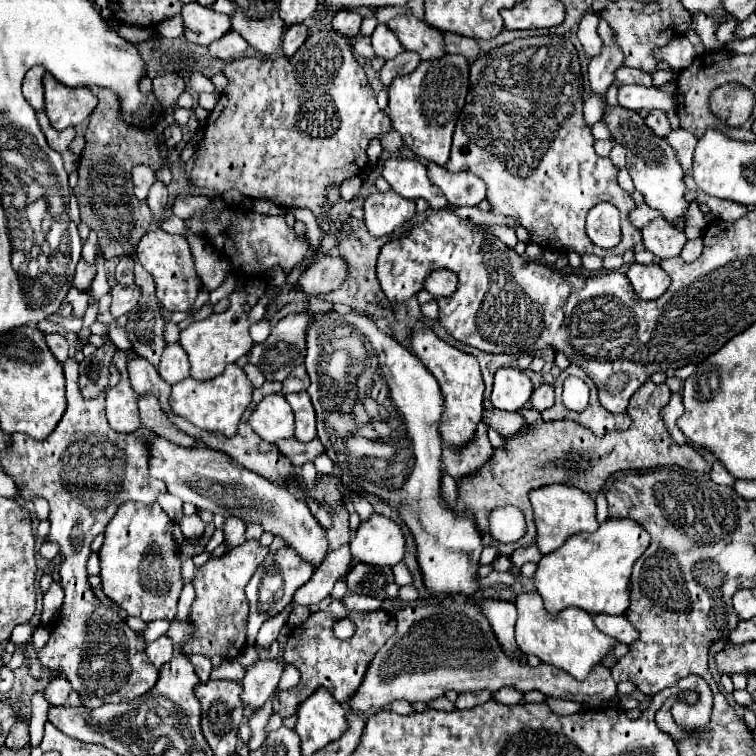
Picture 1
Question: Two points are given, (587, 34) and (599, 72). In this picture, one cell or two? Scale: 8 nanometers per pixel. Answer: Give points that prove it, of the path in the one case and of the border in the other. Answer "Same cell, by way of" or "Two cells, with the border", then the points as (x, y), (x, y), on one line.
Two cells, with the border (592, 57), (599, 56), (604, 51), (603, 38), (598, 34), (597, 31), (600, 16)

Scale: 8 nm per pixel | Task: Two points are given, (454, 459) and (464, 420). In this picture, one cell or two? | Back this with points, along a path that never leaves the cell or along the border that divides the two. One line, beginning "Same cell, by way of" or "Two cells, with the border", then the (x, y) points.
Two cells, with the border (444, 446), (456, 450), (461, 450), (462, 448), (465, 448), (474, 439), (475, 433), (477, 432), (478, 424), (480, 424), (480, 422), (483, 422)

